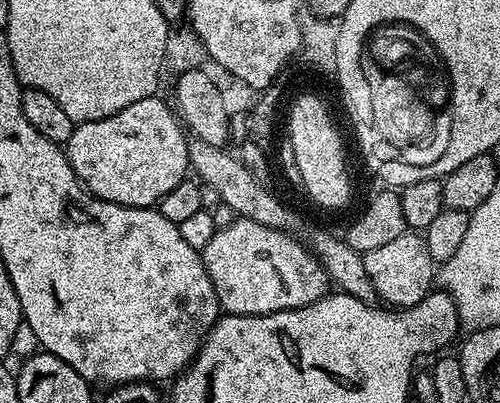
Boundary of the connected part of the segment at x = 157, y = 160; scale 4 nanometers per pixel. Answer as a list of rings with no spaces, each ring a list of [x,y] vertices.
[[[147,96],[110,118],[73,127],[66,145],[68,161],[92,195],[131,208],[151,208],[189,175],[189,137],[177,113],[160,99]]]

